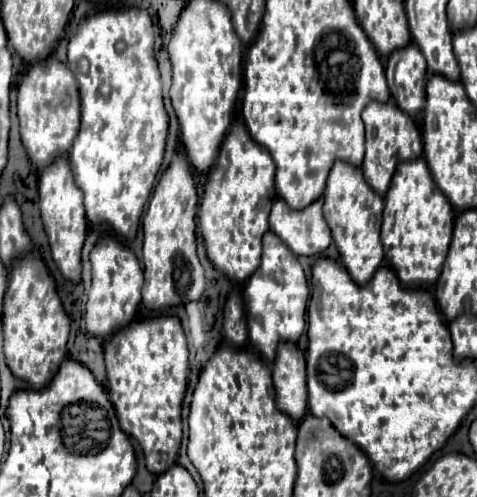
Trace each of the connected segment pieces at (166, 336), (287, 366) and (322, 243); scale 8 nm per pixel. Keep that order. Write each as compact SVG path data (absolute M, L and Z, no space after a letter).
M154 317L146 321L132 321L128 327L114 333L104 343L104 357L108 369L108 395L116 409L120 429L134 437L146 457L146 467L150 473L160 475L176 463L176 455L182 441L182 399L188 383L188 345L178 317Z
M280 345L276 365L272 365L276 405L294 421L302 421L308 407L306 359L296 345Z
M276 199L270 213L270 229L294 251L294 255L314 257L332 243L330 229L322 215L322 199L302 211L292 211Z

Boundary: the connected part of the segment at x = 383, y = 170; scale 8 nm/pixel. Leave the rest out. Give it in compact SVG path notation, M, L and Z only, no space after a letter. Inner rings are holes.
M394 101L370 103L366 107L366 111L362 113L362 119L366 123L366 157L362 163L362 173L364 173L366 183L378 195L384 197L396 167L404 161L412 161L412 159L422 157L422 137L420 137L418 125L404 111L400 111L394 105Z

